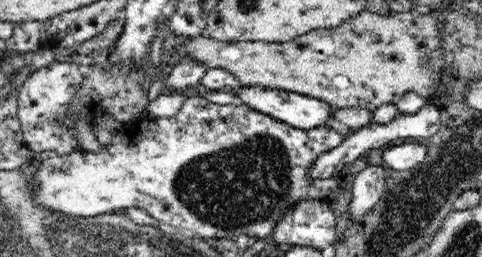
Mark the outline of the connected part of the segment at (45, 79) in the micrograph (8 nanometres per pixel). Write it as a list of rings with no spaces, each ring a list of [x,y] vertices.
[[[65,61],[40,68],[27,77],[21,90],[17,92],[17,100],[18,118],[28,148],[38,153],[52,150],[59,157],[80,150],[76,136],[71,136],[71,133],[65,131],[65,127],[61,127],[61,118],[67,114],[73,93],[83,78],[78,65]]]

